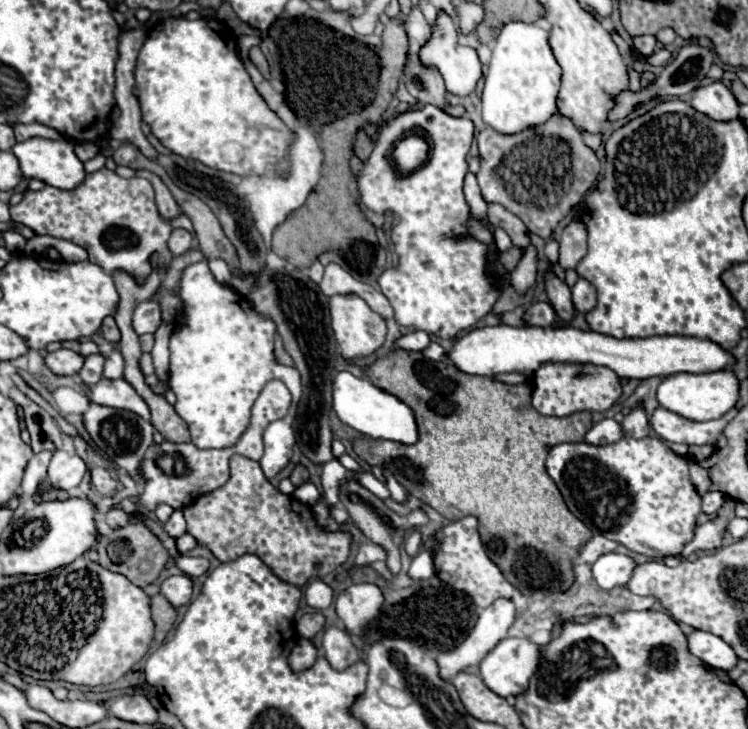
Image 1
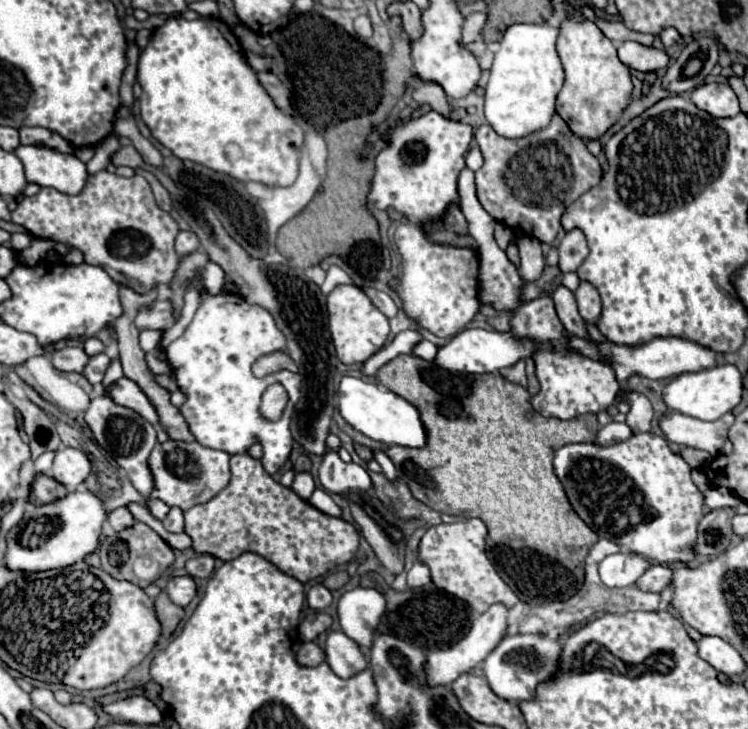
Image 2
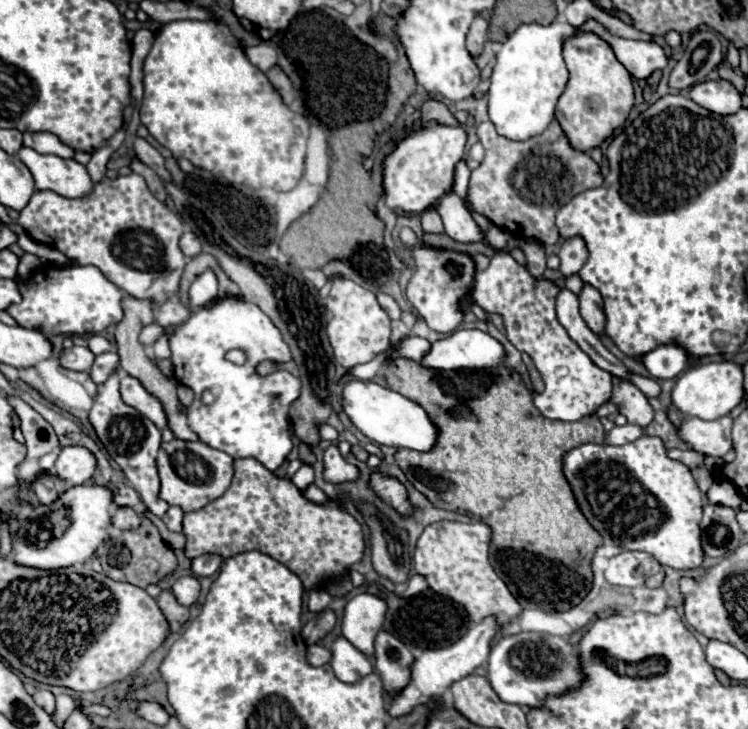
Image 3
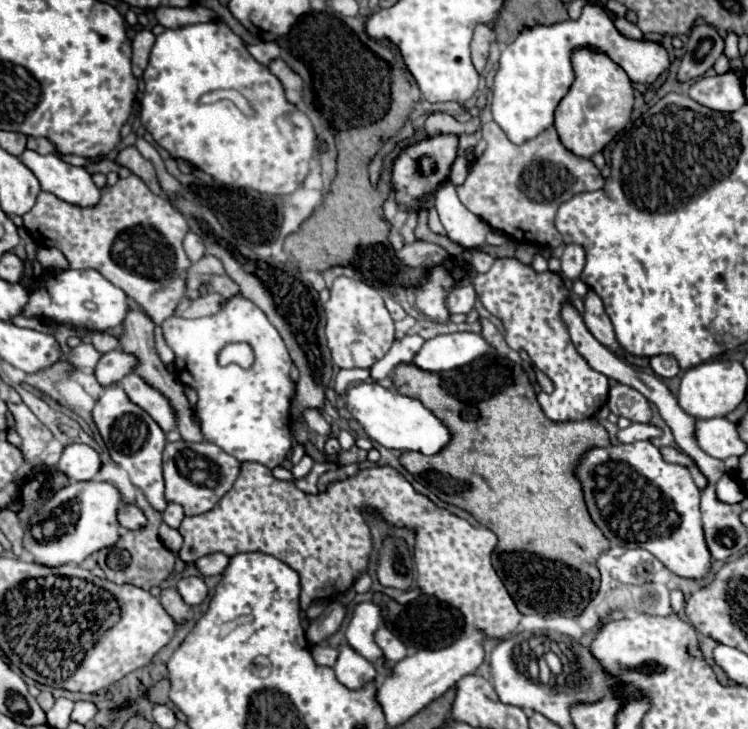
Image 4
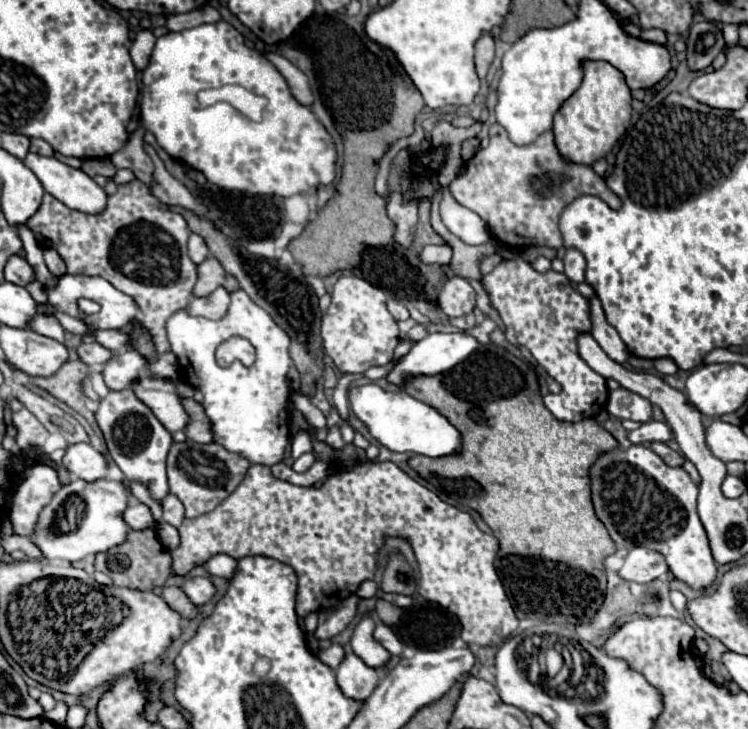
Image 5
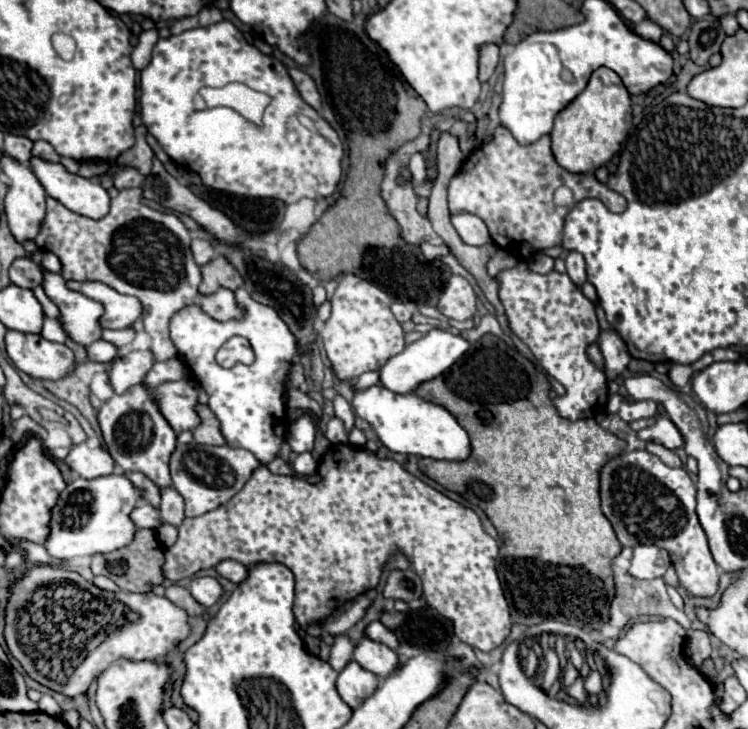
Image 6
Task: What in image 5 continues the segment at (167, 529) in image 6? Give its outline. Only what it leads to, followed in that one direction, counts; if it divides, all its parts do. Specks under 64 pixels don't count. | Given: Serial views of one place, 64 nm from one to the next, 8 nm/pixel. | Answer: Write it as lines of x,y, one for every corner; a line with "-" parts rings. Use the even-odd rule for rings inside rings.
162,522
162,534
158,534
160,542
168,548
168,550
174,550
178,544
180,544
180,536
178,536
178,530
166,522

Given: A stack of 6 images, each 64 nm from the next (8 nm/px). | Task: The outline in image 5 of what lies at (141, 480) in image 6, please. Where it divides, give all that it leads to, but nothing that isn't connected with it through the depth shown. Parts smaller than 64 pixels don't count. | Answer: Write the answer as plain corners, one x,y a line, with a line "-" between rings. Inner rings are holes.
130,482
130,488
132,488
132,494
142,502
142,504
146,504
152,512
154,512
154,506
156,506
156,514
154,514
154,518
156,518
156,524
158,524
158,520
160,520
160,516
158,516
158,504
156,504
156,500
152,500
152,496
150,496
150,492
148,492
148,488
146,486
142,486
142,484
138,484
138,482

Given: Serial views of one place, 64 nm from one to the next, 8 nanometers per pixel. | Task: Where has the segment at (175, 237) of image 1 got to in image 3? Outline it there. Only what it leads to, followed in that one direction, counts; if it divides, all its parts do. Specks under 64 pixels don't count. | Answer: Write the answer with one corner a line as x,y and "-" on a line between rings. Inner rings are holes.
184,232
182,238
180,238
180,250
184,252
186,258
192,258
192,256
198,256
202,252
202,244
200,244
196,234

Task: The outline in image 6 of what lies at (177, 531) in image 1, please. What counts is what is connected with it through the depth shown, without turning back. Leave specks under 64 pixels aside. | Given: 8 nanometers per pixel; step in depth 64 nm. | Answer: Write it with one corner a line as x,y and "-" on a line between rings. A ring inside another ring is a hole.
174,488
162,490
162,504
160,504
160,518
168,524
180,526
184,520
184,500

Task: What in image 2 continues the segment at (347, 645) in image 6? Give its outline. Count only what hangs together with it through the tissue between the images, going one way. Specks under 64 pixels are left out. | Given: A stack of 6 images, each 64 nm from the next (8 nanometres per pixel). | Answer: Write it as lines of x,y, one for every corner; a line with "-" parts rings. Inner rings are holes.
304,642
296,654
300,666
318,666
324,660
324,652
316,642

